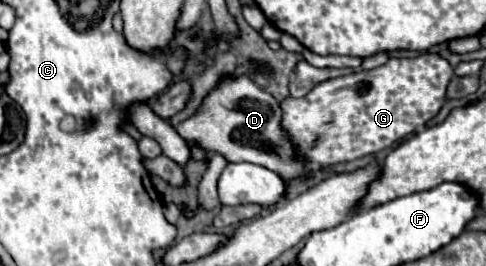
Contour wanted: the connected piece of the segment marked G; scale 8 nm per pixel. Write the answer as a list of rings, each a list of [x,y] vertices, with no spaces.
[[[422,53],[418,57],[404,57],[404,59],[388,59],[388,63],[382,67],[324,81],[300,99],[286,97],[282,101],[282,111],[284,111],[282,121],[284,121],[284,127],[288,129],[288,135],[298,145],[300,153],[306,159],[310,159],[312,165],[330,167],[342,161],[352,161],[394,145],[396,141],[404,139],[406,135],[422,127],[426,121],[430,121],[446,101],[444,93],[446,93],[446,85],[452,79],[452,73],[454,73],[452,65],[438,53]]]

